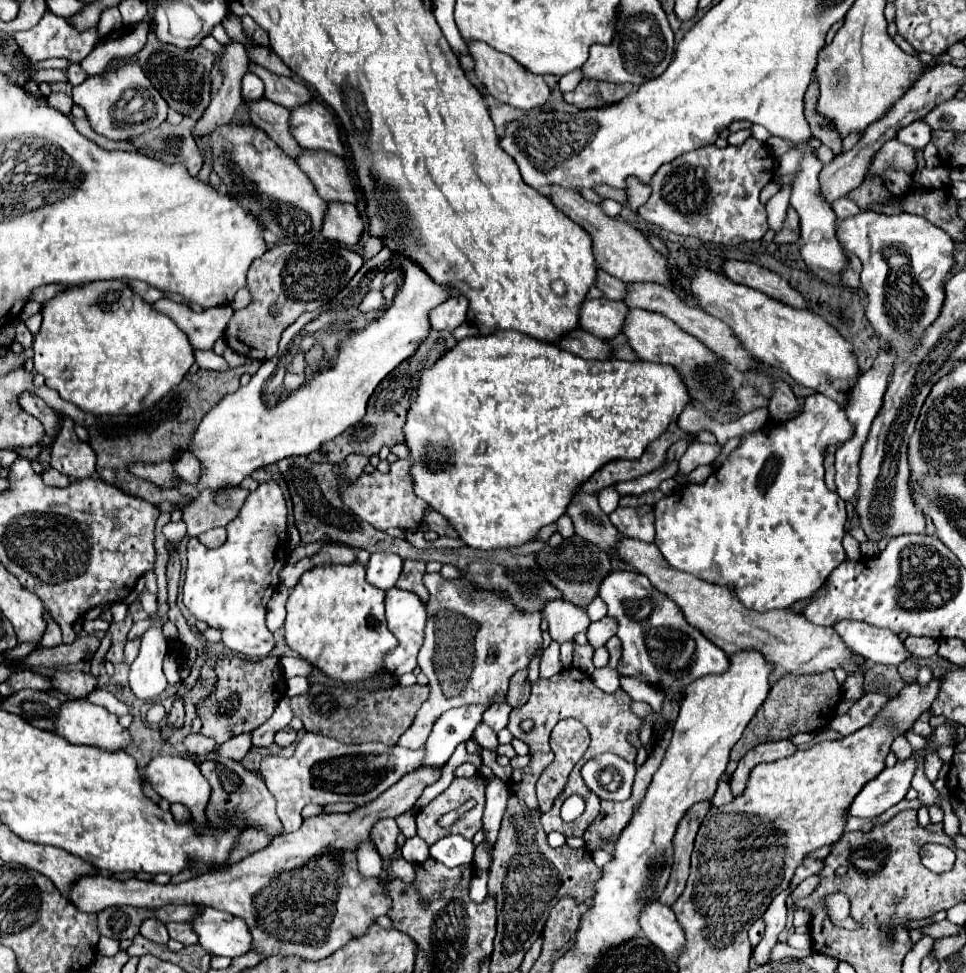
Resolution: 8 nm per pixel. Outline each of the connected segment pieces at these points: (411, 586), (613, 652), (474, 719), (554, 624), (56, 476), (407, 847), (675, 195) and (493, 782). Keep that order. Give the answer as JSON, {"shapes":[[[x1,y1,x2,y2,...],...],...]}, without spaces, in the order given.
{"shapes":[[[404,561,404,569,402,569,402,575,400,575,396,587,412,591,422,599,422,603,428,603,428,591,422,583,424,573,426,573,424,561]],[[612,637,612,639,606,643,606,647,608,647,608,651,610,651,610,665,608,665,608,667,616,669,618,661,620,661,620,657,622,657,622,643,620,643,618,637]],[[472,705,446,711,434,723,434,729,424,745,426,755,422,769,438,771,440,767,444,767,454,749,472,737,472,731,482,721,482,713,486,711,486,707,488,705]],[[550,599,544,603,542,609,544,619,550,625,552,640,560,645,574,639,574,635,586,633,591,624,586,611,574,603,568,603,566,599]],[[50,467,46,471,46,483,48,485,54,485,54,487,66,487,70,483,70,479,68,479,68,475,62,475,54,467]],[[418,835,412,837,412,839,406,839,404,847,402,847,402,857,410,863,424,863,428,857,430,857,430,851,428,851,428,845,424,839,420,839]],[[754,137,742,145,728,145,724,149,706,145,662,165,650,179,652,195,638,213,648,223,700,241,722,245,758,241,768,231,766,209,758,195,772,177,774,159,768,147]],[[498,777,488,779,486,783,486,809,482,817,482,831,484,831,484,843,488,849,494,847,496,835,500,829,500,821,506,809,506,799,510,797,510,785]]]}

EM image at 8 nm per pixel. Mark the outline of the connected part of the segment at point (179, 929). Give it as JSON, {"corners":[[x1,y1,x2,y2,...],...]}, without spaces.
{"corners":[[166,923,166,929,170,939,180,941,182,945,194,945,198,941,196,935,190,931,190,923]]}

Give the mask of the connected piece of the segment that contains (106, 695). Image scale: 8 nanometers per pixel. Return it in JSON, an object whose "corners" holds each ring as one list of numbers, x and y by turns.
{"corners":[[96,688,88,695,88,701,108,709,118,717,129,714,129,709,123,702,118,700,114,694,100,688]]}

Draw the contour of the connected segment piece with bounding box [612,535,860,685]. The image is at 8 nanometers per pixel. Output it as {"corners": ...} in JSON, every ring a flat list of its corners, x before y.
{"corners":[[620,535,612,551,630,567,634,567,638,573,646,575,660,593,668,595,680,607,686,621,692,627,696,627,706,639,710,639,716,647,720,647,724,653,734,653,738,649,758,649,768,659,772,659,774,663,774,675,770,677,772,685,784,673,812,675,812,673,822,673,824,669,836,669,838,665,844,665,846,671,850,673,856,671,860,665,860,661,856,661,854,653,848,651,848,647,842,643,842,639,836,635,832,627,818,627,800,613,750,611,742,607,738,599,734,599,734,593,728,587,706,583,690,573,670,567,654,543,644,543]]}

